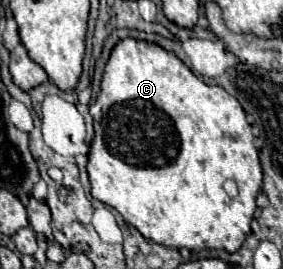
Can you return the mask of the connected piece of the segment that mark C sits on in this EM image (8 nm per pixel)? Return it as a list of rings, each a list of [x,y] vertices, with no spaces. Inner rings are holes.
[[[127,37],[121,43],[117,43],[115,49],[111,51],[111,57],[105,67],[103,81],[101,81],[101,93],[99,93],[95,105],[91,105],[89,113],[95,123],[95,139],[91,143],[89,163],[87,163],[93,199],[117,209],[129,225],[133,225],[145,239],[149,239],[153,243],[169,245],[173,249],[189,249],[189,251],[207,251],[207,249],[225,249],[227,253],[239,251],[239,247],[243,245],[245,237],[251,231],[251,221],[257,211],[255,199],[261,191],[263,173],[261,173],[259,153],[255,149],[255,137],[251,133],[251,125],[247,123],[245,111],[233,95],[229,95],[223,87],[203,83],[173,53],[169,53],[157,45],[149,45],[145,41],[135,41],[135,39]]]

